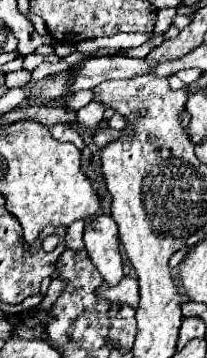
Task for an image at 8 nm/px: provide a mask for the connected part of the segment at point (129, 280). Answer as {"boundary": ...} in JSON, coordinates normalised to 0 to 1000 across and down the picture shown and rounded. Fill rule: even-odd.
{"boundary":[[[594,774],[575,785],[575,796],[556,796],[556,802],[488,791],[488,802],[469,802],[469,830],[527,835],[527,846],[594,846],[594,852],[662,863],[662,846],[671,846],[662,779],[652,774]]]}

